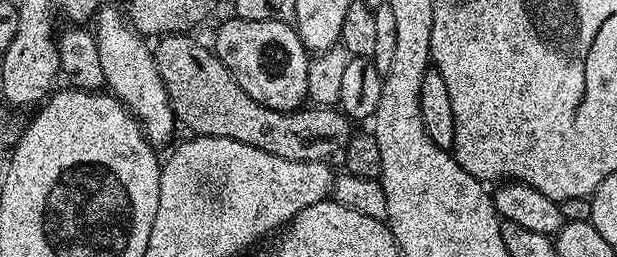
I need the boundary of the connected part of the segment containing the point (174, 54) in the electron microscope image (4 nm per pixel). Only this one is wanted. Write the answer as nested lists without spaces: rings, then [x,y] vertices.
[[[168,33],[154,47],[157,71],[168,89],[174,116],[181,126],[186,125],[197,135],[236,139],[285,160],[323,162],[346,147],[354,128],[341,110],[317,105],[301,107],[297,111],[266,107],[244,91],[211,48],[205,48],[192,38],[186,33]]]

